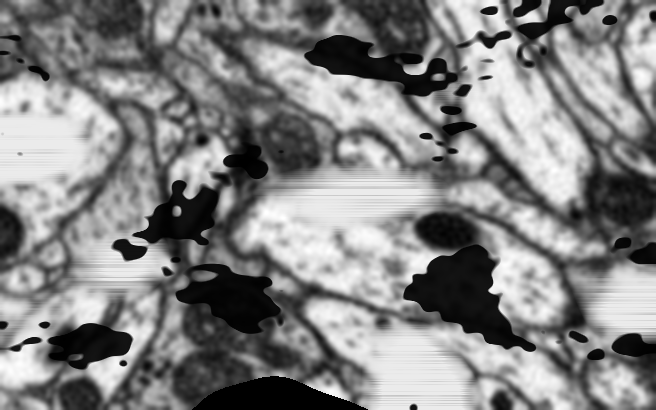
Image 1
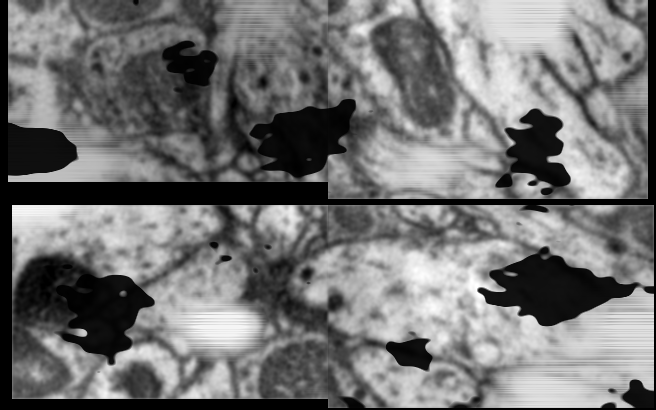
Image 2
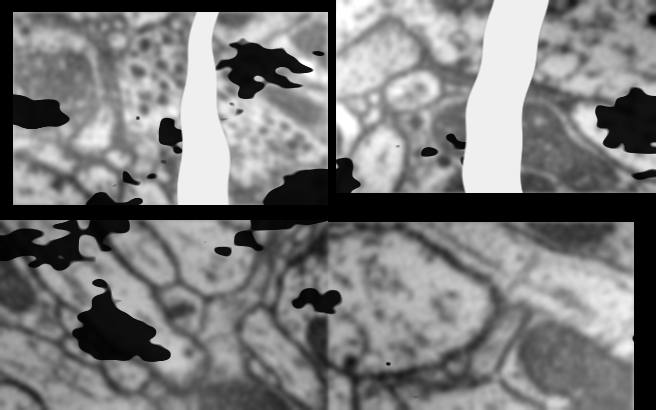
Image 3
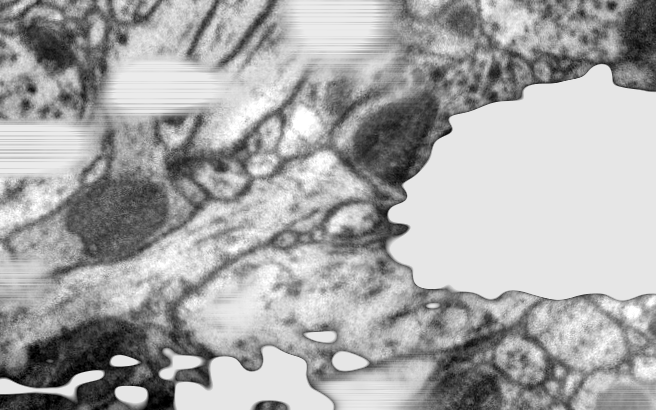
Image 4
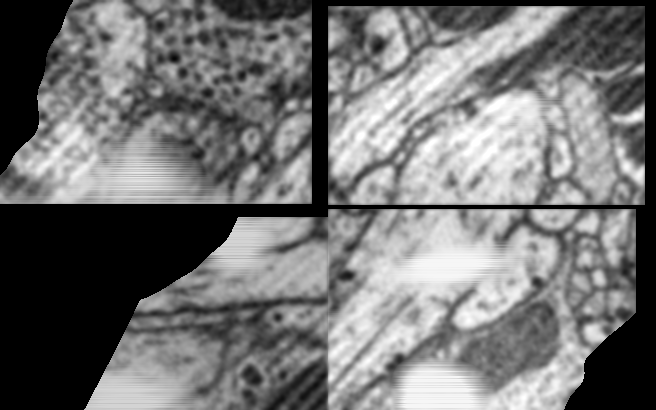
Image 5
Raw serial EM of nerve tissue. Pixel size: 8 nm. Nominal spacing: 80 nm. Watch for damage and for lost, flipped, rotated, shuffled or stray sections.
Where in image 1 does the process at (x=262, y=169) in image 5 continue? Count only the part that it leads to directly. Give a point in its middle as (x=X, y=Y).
(x=170, y=134)

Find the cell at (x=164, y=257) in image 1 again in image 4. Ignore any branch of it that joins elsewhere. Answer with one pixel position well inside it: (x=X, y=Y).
(x=515, y=357)

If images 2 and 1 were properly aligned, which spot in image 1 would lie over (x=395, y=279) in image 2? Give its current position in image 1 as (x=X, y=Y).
(x=327, y=234)

